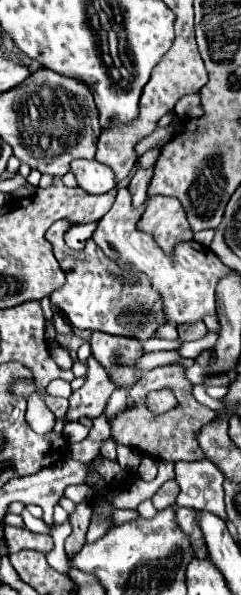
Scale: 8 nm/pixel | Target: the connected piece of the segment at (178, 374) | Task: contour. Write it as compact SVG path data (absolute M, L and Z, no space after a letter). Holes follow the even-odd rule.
M165 365L165 367L157 367L153 371L143 373L141 379L129 391L127 409L123 413L117 413L115 417L107 417L107 423L111 425L111 439L115 441L115 445L127 445L135 451L139 449L141 453L147 453L155 459L165 459L171 463L205 459L205 453L201 451L197 441L197 433L201 431L203 425L219 419L219 413L197 403L191 391L193 391L193 385L185 377L185 367L181 365ZM161 389L171 389L175 393L177 407L173 407L163 415L151 415L145 405L147 395L151 391L161 391Z

